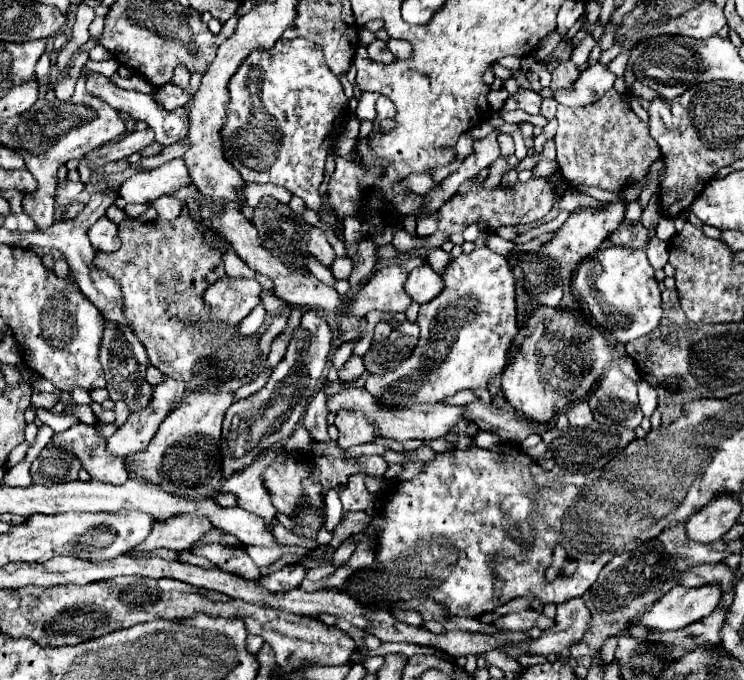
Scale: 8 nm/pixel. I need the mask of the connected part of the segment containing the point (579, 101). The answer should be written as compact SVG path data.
M590 66L584 70L572 88L556 90L552 96L558 104L578 108L596 102L600 96L608 92L608 88L614 86L616 76L606 66Z

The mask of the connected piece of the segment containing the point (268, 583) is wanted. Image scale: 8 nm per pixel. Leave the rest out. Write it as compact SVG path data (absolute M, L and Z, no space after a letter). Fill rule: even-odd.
M288 564L282 570L256 580L256 584L268 588L270 592L286 592L286 590L298 588L298 584L304 580L304 576L306 576L306 570L300 564Z

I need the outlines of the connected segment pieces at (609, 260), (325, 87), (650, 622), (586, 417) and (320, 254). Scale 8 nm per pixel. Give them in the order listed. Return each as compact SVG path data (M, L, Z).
M610 246L606 250L598 250L592 258L580 262L580 266L574 274L574 288L582 300L592 296L594 320L600 324L600 328L606 334L612 334L614 340L618 340L620 344L626 344L630 340L636 340L636 338L652 332L660 322L660 316L662 316L660 290L658 290L658 284L654 278L654 268L650 266L644 250L632 250L632 248L620 248L620 246Z
M278 40L268 52L252 52L230 80L230 104L222 128L224 154L244 182L278 184L294 190L310 210L324 214L320 184L328 150L342 134L348 112L340 80L324 64L320 46L310 40Z
M708 584L700 588L670 588L652 608L644 614L644 618L632 626L628 632L644 632L644 628L656 630L676 630L684 628L704 616L712 614L716 604L720 602L722 588L718 584Z
M578 400L578 404L574 404L566 414L568 414L568 418L570 418L570 424L572 424L572 426L580 426L580 428L582 428L582 426L588 426L588 424L594 420L586 400Z
M310 228L310 232L308 232L308 252L314 254L324 266L330 266L334 256L336 256L330 242L326 240L324 230L320 230L320 228Z

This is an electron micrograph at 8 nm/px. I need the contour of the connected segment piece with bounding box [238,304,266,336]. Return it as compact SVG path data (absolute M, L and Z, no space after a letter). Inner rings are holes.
M258 304L240 324L238 324L238 336L248 336L248 334L256 334L258 328L262 326L266 318L266 310L262 304Z

